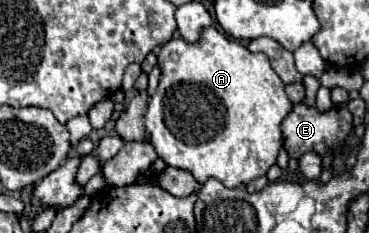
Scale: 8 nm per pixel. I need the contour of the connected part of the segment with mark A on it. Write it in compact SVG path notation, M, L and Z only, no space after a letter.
M214 26L202 30L198 42L186 42L172 38L162 46L158 56L162 68L160 84L148 102L146 132L154 144L158 156L174 168L190 172L200 184L208 178L216 178L228 188L248 184L258 176L264 176L282 148L280 124L292 110L292 102L284 92L284 84L272 70L264 52L250 52L240 42L228 38Z

